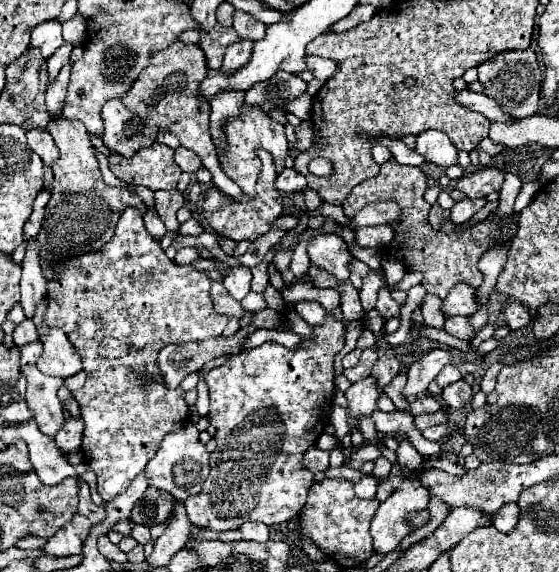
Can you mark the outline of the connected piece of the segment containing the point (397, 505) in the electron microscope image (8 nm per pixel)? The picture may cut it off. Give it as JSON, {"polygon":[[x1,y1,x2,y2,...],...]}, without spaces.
{"polygon":[[406,478,394,490,394,494,386,498,376,510,370,528,374,538,374,550,380,554,392,552,402,542,402,538,412,532,404,516,426,506,428,506,426,488,420,484,418,478]]}

